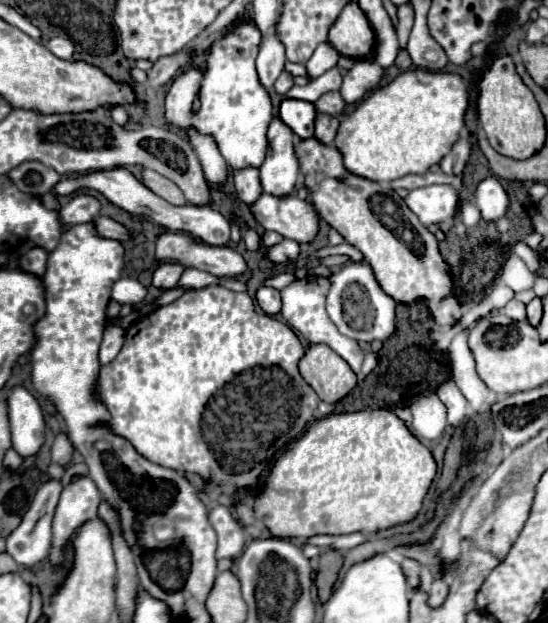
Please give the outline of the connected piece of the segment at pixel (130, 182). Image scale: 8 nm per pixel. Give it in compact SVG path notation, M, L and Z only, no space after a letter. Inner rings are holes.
M117 167L117 169L105 169L105 171L93 171L75 179L61 179L51 193L53 195L71 195L77 189L95 189L99 193L103 193L113 205L135 213L135 215L147 215L151 217L155 223L171 229L171 231L185 231L189 235L193 235L195 239L207 243L207 245L227 245L231 241L231 223L227 221L227 217L223 217L219 211L211 209L211 207L193 207L193 205L185 205L185 207L175 207L169 205L163 197L157 197L151 189L147 189L139 179L135 179L125 167Z

